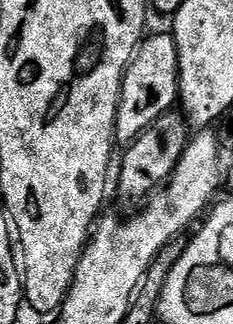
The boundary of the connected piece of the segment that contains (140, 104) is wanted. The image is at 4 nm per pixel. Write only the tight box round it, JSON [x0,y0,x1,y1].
[116,33,180,144]

